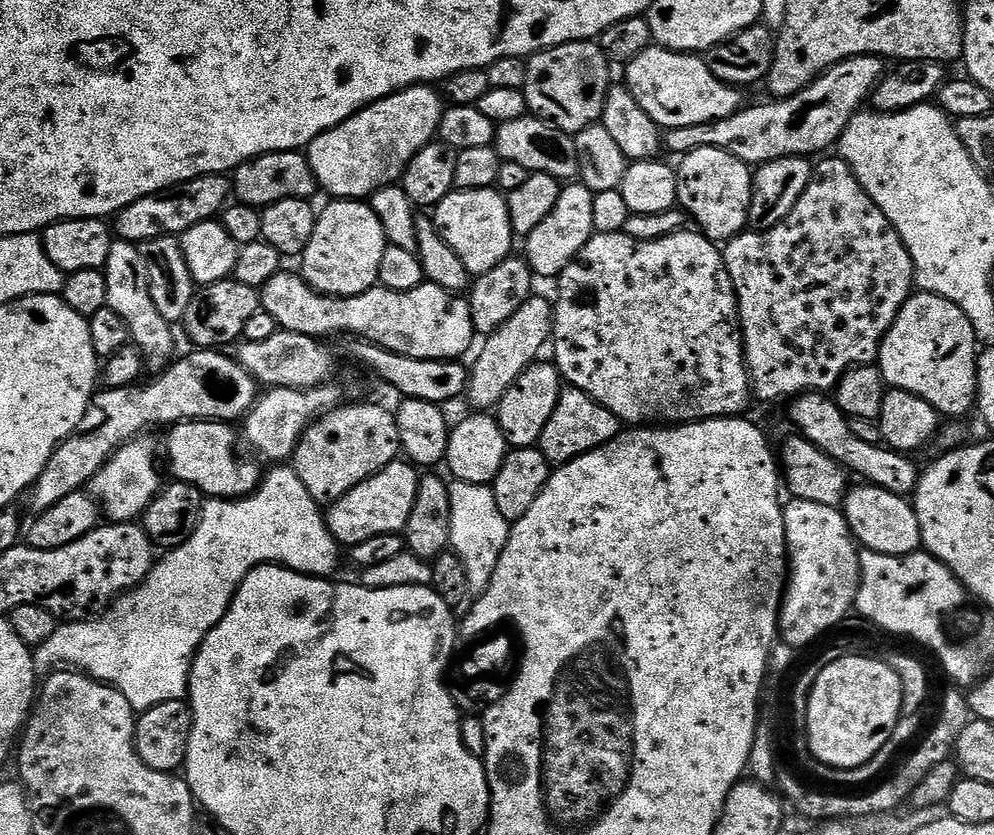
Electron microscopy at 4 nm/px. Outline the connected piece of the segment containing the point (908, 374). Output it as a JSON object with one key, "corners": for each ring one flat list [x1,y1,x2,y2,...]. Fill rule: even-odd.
{"corners":[[917,291,902,306,894,326,886,334,880,347,878,367,885,385,889,389,906,390,910,394,918,394,918,398,926,398,930,406,944,418,964,418,968,411,973,411,976,403,976,361,978,359,978,341,974,334,974,326,970,326,970,318,941,296,929,292]]}

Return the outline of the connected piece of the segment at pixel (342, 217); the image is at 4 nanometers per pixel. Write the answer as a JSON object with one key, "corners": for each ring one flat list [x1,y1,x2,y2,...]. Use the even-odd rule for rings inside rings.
{"corners":[[337,199,328,203,332,204,319,209,314,234,299,261,299,271,304,281,324,296,357,296,377,287,388,236,371,203]]}

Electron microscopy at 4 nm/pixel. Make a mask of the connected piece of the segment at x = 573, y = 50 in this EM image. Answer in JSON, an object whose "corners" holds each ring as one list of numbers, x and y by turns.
{"corners":[[590,40,570,42,557,48,548,48,544,52,537,52,528,60,526,82,522,89,528,103,529,113,539,119,547,120,548,123,564,132,573,134,585,132,591,124,597,123,603,117,604,103,610,87,608,68,610,69,610,61,600,49,599,43]]}

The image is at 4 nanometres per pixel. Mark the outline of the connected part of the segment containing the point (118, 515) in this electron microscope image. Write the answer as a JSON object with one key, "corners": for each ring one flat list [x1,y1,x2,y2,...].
{"corners":[[148,434,137,436,129,444,124,444,109,458,106,466,94,474,90,495,109,521,118,524,139,521,150,502,160,492,162,479,160,480,160,468,156,465,156,444,150,437]]}

